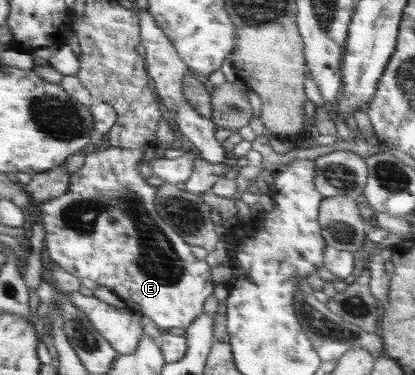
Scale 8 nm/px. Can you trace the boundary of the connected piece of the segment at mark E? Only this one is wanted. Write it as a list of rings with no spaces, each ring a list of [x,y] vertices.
[[[105,144],[100,149],[86,154],[85,162],[80,170],[74,172],[70,176],[69,186],[63,194],[51,199],[50,201],[41,202],[35,209],[35,221],[41,221],[44,226],[44,252],[45,256],[54,261],[63,271],[70,273],[73,277],[78,279],[88,278],[94,283],[104,285],[108,287],[110,291],[114,292],[122,301],[126,302],[127,308],[132,312],[138,312],[145,317],[148,317],[154,321],[154,324],[165,329],[170,327],[180,327],[180,329],[186,329],[196,321],[196,317],[202,315],[202,307],[204,307],[204,301],[208,299],[208,295],[212,295],[214,291],[214,281],[210,277],[210,265],[205,260],[196,259],[192,255],[192,247],[182,239],[163,219],[160,219],[158,210],[156,209],[155,199],[157,187],[152,186],[144,180],[145,177],[140,177],[138,173],[138,161],[142,159],[142,153],[148,150],[150,147],[112,147]]]

